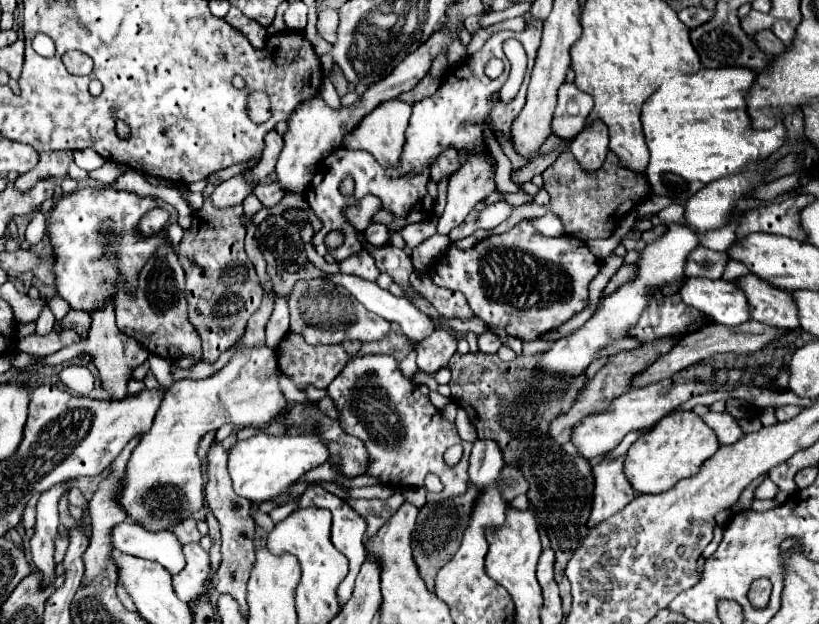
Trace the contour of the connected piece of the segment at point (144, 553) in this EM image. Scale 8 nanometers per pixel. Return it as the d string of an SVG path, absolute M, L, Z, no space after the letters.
M123 521L111 529L111 543L123 553L161 563L169 573L179 573L185 565L181 543L173 531L147 533L133 521Z

